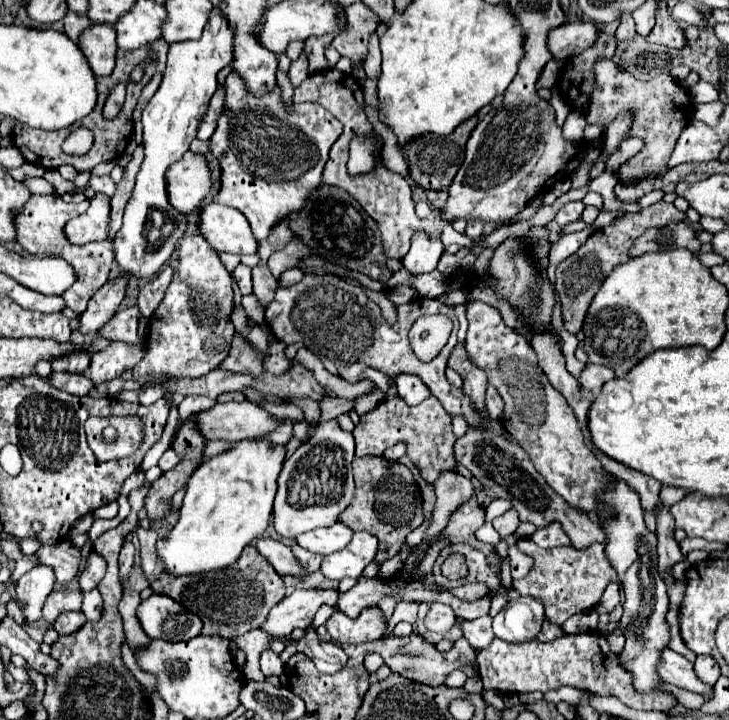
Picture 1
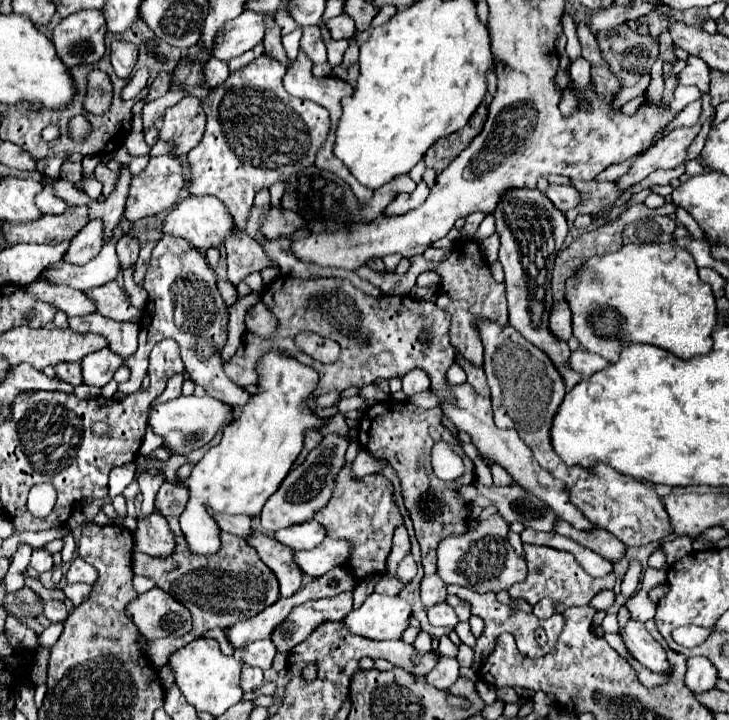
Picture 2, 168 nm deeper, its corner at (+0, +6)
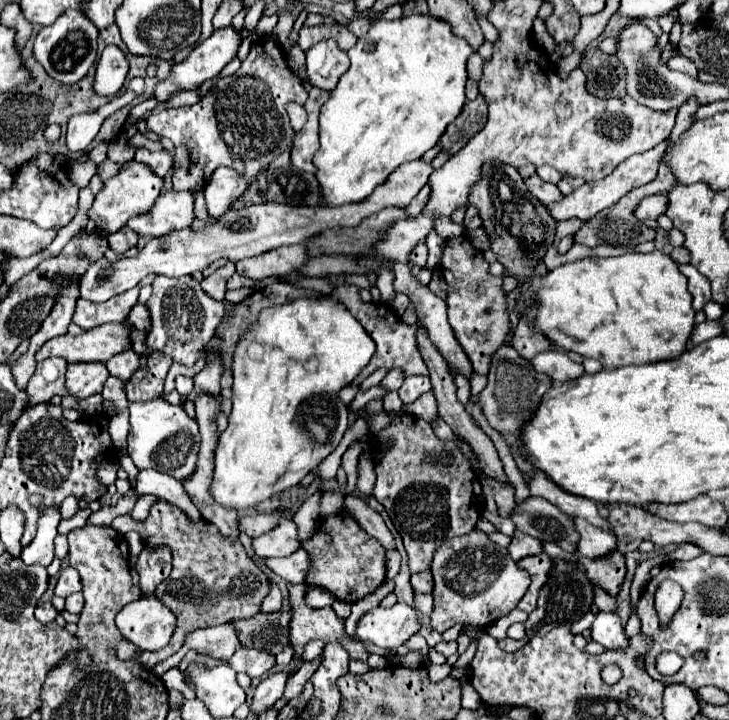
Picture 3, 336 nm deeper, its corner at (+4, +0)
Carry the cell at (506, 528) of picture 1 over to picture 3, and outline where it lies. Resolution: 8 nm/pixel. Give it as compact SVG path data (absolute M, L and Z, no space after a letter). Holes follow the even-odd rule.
M478 528L438 546L432 560L432 576L434 612L430 624L438 632L444 632L454 624L490 626L494 620L516 608L530 584L528 574L516 566L508 550L492 542L488 534Z

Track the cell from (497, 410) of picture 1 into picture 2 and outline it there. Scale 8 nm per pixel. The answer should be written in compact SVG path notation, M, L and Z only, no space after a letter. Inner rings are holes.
M456 354L456 362L458 362L458 364L464 368L464 372L468 374L468 384L470 384L478 394L482 394L482 396L490 396L490 388L488 388L488 384L486 384L484 370L478 368L478 366L474 366L472 362L464 360L460 354Z

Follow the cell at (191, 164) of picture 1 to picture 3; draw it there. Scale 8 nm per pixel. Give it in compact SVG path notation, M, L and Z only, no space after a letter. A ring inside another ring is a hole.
M130 160L122 166L118 176L104 182L104 188L96 194L94 204L88 210L88 216L104 230L118 232L122 226L126 226L130 218L150 212L154 208L154 202L158 200L158 194L162 194L162 190L164 190L164 178L158 178L158 174L154 174L148 166Z

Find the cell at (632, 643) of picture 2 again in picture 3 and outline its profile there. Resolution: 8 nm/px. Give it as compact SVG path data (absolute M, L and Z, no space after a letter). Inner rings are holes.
M596 612L592 624L592 638L600 642L606 650L622 650L630 646L624 624L616 612Z

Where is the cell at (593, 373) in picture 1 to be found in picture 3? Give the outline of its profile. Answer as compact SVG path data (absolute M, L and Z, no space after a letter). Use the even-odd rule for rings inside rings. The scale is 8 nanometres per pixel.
M542 352L536 354L530 362L538 372L552 376L552 380L556 382L570 382L584 374L584 366L570 362L570 358L564 352Z

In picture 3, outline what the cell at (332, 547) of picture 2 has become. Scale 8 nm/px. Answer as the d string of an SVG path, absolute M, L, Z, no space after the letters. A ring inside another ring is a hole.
M300 548L298 552L294 552L292 556L286 556L286 558L268 558L266 564L274 574L288 580L290 584L304 584L306 574L312 566L310 554L304 548Z

